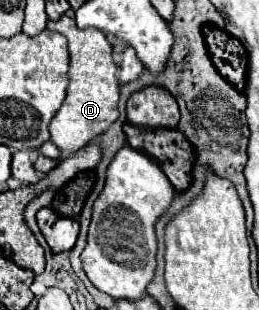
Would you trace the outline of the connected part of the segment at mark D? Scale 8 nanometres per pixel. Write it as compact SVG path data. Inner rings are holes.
M63 16L59 22L49 22L49 30L55 30L69 40L71 68L69 68L69 88L63 106L57 110L49 124L51 142L63 152L77 152L87 146L91 140L99 138L117 118L119 102L119 82L117 82L117 64L113 62L113 46L107 42L107 36L95 28L79 28L73 18Z

